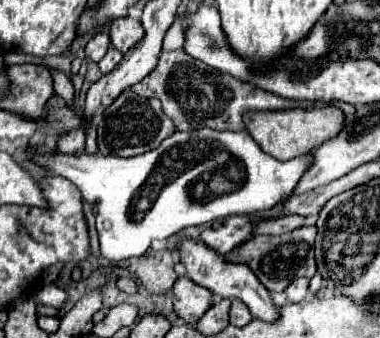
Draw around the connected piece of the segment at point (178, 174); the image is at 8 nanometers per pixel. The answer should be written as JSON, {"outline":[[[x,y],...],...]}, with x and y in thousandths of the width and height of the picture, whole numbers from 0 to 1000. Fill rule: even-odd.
{"outline":[[[553,376],[500,393],[463,388],[432,411],[421,435],[337,470],[268,453],[105,453],[84,429],[74,429],[68,447],[95,488],[189,536],[211,559],[221,595],[242,607],[274,790],[305,784],[321,766],[374,760],[405,707],[442,707],[489,672],[537,666],[611,636],[695,630],[758,589],[800,506],[821,488],[821,453],[742,482],[700,459],[647,388],[558,388]],[[605,482],[632,482],[642,494],[642,536],[632,553],[568,577],[542,607],[521,601],[505,553],[568,506],[595,506]]]}

